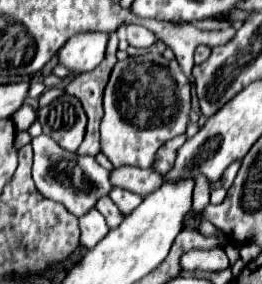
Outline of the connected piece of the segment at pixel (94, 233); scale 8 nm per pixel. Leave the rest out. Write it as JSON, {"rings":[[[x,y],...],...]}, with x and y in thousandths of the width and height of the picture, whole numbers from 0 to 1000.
{"rings":[[[347,732],[347,746],[302,768],[302,803],[309,803],[309,859],[332,873],[355,873],[416,817],[408,782],[370,746],[370,732]]]}

